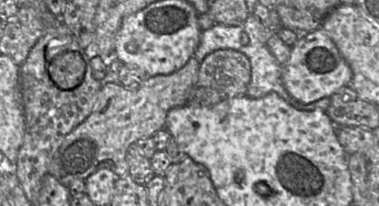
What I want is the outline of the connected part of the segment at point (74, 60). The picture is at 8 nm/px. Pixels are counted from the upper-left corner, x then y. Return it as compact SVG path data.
M64 51L49 62L48 72L58 87L69 90L81 83L85 72L85 63L77 52Z

